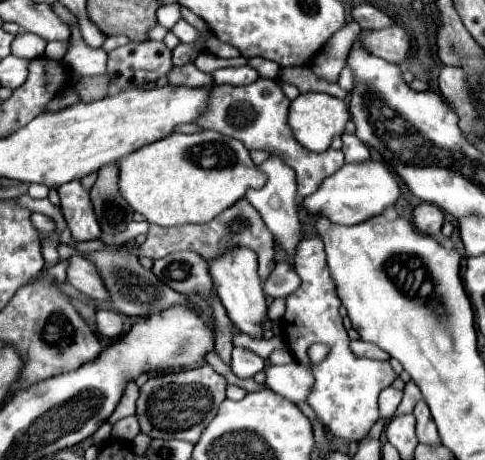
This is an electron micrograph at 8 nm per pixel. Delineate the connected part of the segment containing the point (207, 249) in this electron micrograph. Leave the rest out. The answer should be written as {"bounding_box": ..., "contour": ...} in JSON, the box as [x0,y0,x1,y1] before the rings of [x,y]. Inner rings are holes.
{"bounding_box":[138,200,274,280],"contour":[[[238,200],[234,206],[224,210],[220,216],[212,218],[208,224],[182,224],[180,228],[160,228],[150,224],[146,242],[138,248],[140,254],[156,260],[176,250],[194,250],[206,260],[218,256],[220,246],[248,246],[258,254],[258,272],[260,280],[266,280],[268,274],[274,270],[274,236],[264,226],[260,214],[246,202]]]}

